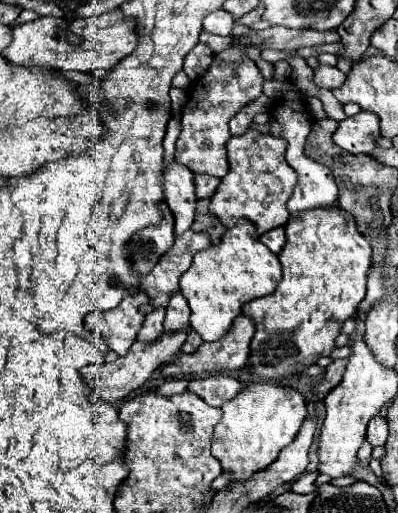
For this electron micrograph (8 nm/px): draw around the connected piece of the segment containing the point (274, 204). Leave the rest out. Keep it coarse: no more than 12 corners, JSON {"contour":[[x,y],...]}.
{"contour":[[284,139],[226,143],[230,173],[210,199],[226,227],[286,225],[298,175]]}

